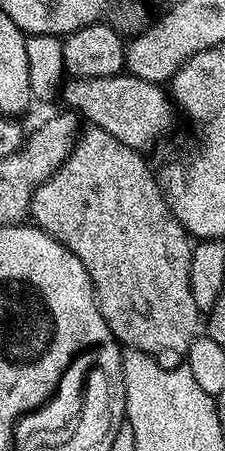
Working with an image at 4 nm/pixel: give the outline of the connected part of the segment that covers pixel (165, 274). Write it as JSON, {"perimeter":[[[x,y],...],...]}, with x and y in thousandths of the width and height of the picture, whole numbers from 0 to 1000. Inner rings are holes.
{"perimeter":[[[422,282],[378,284],[342,304],[320,339],[284,355],[276,370],[258,370],[258,379],[240,379],[240,388],[222,388],[222,397],[204,397],[204,406],[187,406],[151,424],[133,481],[160,506],[222,519],[258,539],[276,539],[329,565],[347,565],[364,592],[382,592],[382,601],[400,610],[409,639],[427,643],[427,676],[444,685],[444,696],[471,707],[489,734],[538,767],[609,774],[649,789],[676,792],[707,809],[800,814],[822,807],[844,778],[844,761],[880,743],[884,729],[871,727],[884,725],[889,703],[898,703],[893,685],[862,672],[862,654],[844,654],[844,574],[853,572],[858,537],[756,468],[711,417],[698,386],[684,375],[676,384],[671,370],[640,359],[640,346],[644,341],[627,333],[560,326],[560,317],[524,317],[524,308],[507,308],[507,299],[489,299],[489,290],[453,290]]]}

